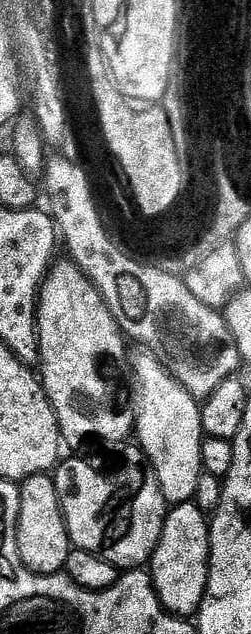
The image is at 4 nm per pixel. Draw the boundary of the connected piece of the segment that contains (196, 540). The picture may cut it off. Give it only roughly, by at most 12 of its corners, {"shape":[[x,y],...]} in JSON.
{"shape":[[198,502],[174,504],[149,559],[166,611],[198,612],[211,529]]}

